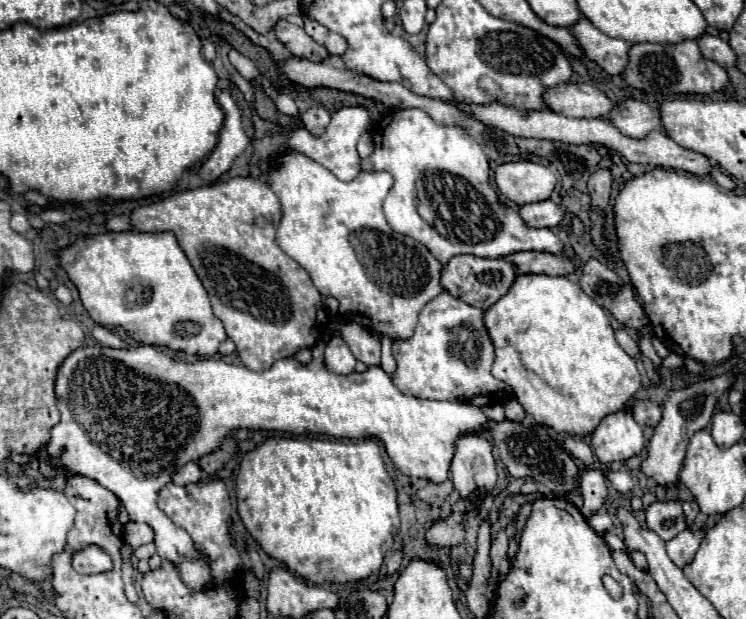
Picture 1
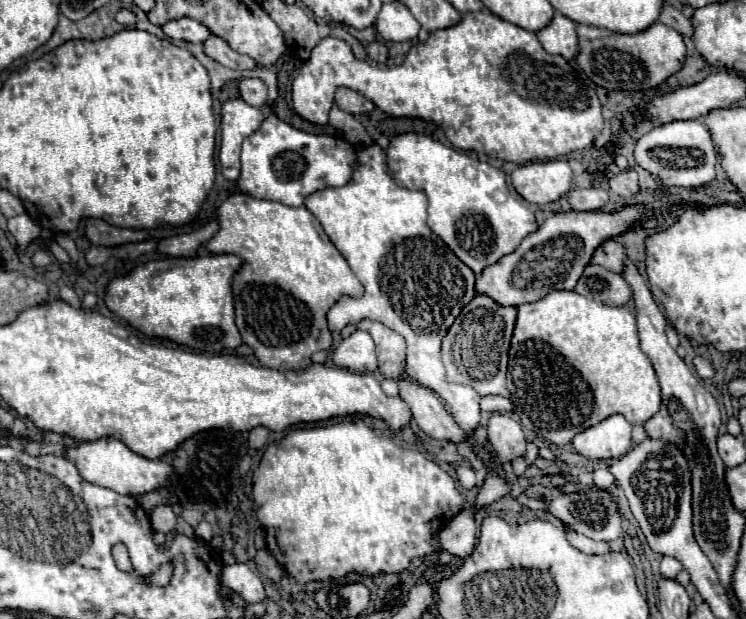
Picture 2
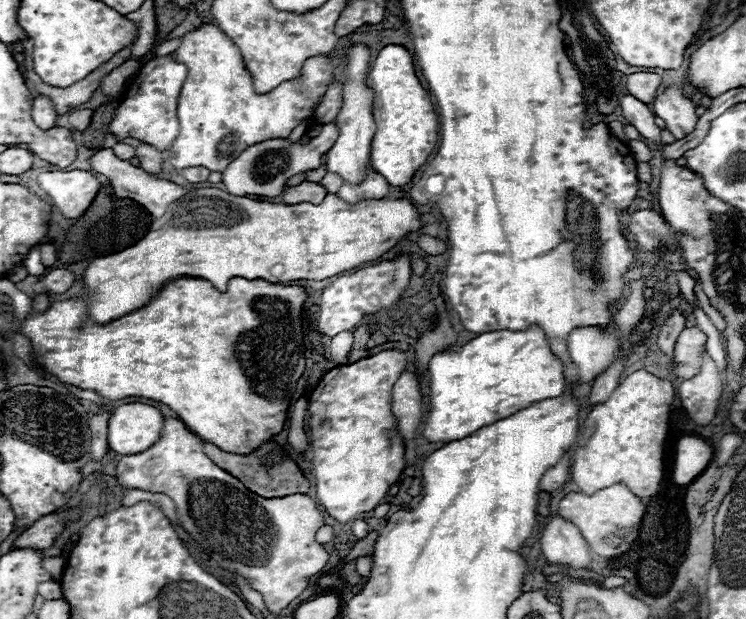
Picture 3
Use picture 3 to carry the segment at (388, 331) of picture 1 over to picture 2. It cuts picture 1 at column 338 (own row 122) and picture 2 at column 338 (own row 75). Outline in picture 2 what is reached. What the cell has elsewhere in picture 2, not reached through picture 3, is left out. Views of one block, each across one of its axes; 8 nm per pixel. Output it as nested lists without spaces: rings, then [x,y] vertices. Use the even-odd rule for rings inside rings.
[[[372,144],[368,148],[362,148],[356,154],[352,180],[346,186],[324,188],[320,192],[310,194],[306,198],[306,208],[318,218],[328,238],[348,260],[352,272],[358,276],[358,280],[364,284],[364,290],[366,290],[362,298],[348,298],[348,296],[340,298],[328,312],[328,328],[332,332],[340,332],[348,324],[356,324],[364,318],[370,318],[402,334],[408,346],[406,374],[418,384],[434,390],[444,400],[444,404],[448,406],[456,422],[460,422],[460,426],[464,426],[464,430],[472,434],[474,428],[480,424],[480,406],[478,406],[480,394],[476,394],[476,390],[472,390],[470,386],[450,384],[446,380],[446,370],[442,364],[442,340],[450,330],[450,326],[454,324],[454,320],[458,318],[458,314],[462,312],[462,308],[476,296],[476,290],[474,290],[476,276],[444,244],[444,240],[428,228],[426,194],[422,190],[408,190],[396,184],[388,172],[386,152],[378,144]]]

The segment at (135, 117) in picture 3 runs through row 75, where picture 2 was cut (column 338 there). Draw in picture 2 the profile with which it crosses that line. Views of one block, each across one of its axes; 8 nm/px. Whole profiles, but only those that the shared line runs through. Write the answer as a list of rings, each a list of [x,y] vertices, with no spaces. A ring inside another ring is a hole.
[[[270,114],[256,134],[242,144],[242,174],[238,188],[244,194],[276,200],[286,206],[304,206],[304,200],[324,188],[344,186],[350,180],[356,150],[344,138],[316,136],[292,128],[276,114]]]

